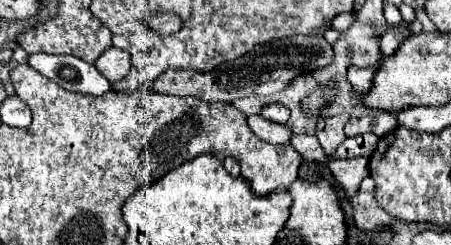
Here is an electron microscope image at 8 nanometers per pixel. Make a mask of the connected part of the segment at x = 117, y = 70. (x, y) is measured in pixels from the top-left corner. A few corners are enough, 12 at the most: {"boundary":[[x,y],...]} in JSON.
{"boundary":[[110,47],[96,67],[108,81],[120,81],[132,67],[126,51]]}

